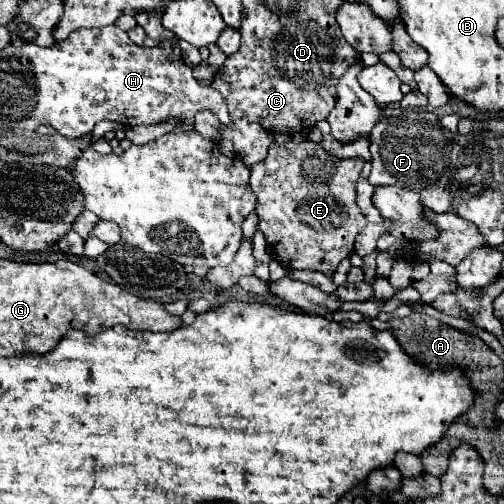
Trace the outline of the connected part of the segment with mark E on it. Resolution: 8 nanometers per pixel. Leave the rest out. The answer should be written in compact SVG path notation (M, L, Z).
M271 143L267 159L251 165L251 189L257 195L257 217L259 229L271 245L273 257L291 267L319 271L323 275L333 275L343 257L353 253L353 243L359 231L367 225L365 215L355 203L357 179L363 169L363 159L337 159L329 155L319 143Z

